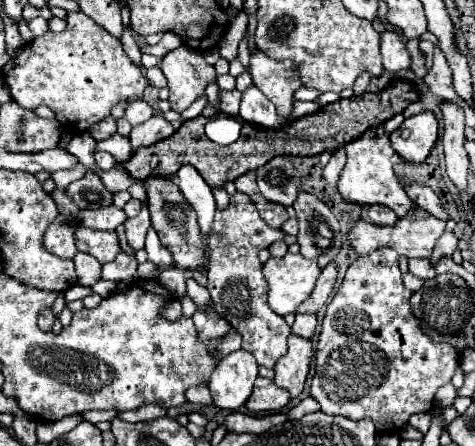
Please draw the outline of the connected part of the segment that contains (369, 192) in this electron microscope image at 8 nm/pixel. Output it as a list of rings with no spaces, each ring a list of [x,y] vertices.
[[[383,126],[377,128],[369,128],[361,138],[349,142],[345,146],[347,152],[347,164],[341,172],[341,180],[339,180],[339,194],[349,200],[355,202],[359,206],[365,204],[385,204],[389,206],[397,216],[405,216],[415,202],[405,194],[399,178],[393,172],[393,164],[391,164],[391,156],[393,156],[393,148],[385,146],[389,142],[389,138],[383,134]]]

